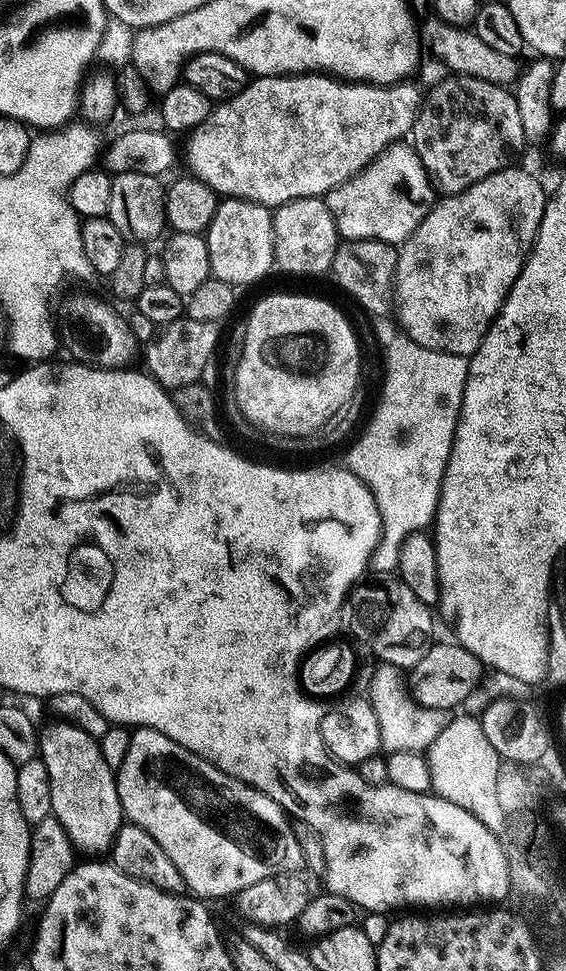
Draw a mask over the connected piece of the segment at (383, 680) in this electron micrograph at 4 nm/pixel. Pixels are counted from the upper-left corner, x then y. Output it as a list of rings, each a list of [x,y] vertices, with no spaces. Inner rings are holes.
[[[381,663],[375,669],[370,681],[372,693],[370,699],[374,706],[374,714],[378,714],[380,727],[380,743],[385,753],[406,751],[427,753],[435,739],[449,724],[450,716],[447,711],[428,708],[420,704],[415,695],[404,685],[405,673],[392,663]]]

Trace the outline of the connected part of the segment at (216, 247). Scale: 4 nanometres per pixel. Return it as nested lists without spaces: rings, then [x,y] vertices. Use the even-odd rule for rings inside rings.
[[[224,198],[216,205],[216,214],[206,233],[210,250],[210,266],[215,279],[233,286],[256,284],[268,271],[273,271],[274,234],[272,233],[272,212],[263,204],[252,204],[248,200]]]

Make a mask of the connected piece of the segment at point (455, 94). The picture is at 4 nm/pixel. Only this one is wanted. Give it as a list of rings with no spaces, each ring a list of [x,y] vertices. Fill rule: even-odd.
[[[448,74],[445,77],[441,84],[434,85],[423,97],[416,114],[414,136],[424,143],[417,143],[415,150],[435,187],[439,191],[441,188],[441,193],[451,194],[466,190],[474,182],[498,170],[513,167],[515,160],[512,159],[526,148],[526,141],[518,102],[505,85],[459,74]]]

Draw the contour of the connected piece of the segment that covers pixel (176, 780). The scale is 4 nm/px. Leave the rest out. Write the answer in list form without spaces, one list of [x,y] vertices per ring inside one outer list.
[[[137,727],[130,738],[130,750],[122,766],[115,769],[116,789],[125,817],[138,825],[178,866],[178,874],[186,882],[193,897],[228,896],[254,886],[254,882],[274,880],[296,874],[305,867],[302,848],[292,833],[289,817],[279,804],[241,780],[218,770],[198,754],[178,746],[166,734],[153,728]]]

